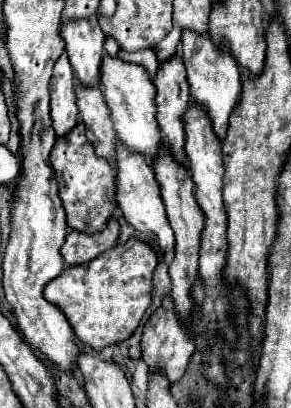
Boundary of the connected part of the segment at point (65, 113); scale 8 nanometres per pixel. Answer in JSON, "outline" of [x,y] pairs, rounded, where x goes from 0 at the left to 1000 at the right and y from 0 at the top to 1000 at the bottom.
{"outline":[[[216,127],[175,186],[175,289],[196,333],[223,333],[265,304],[258,255],[258,191],[230,132]]]}

